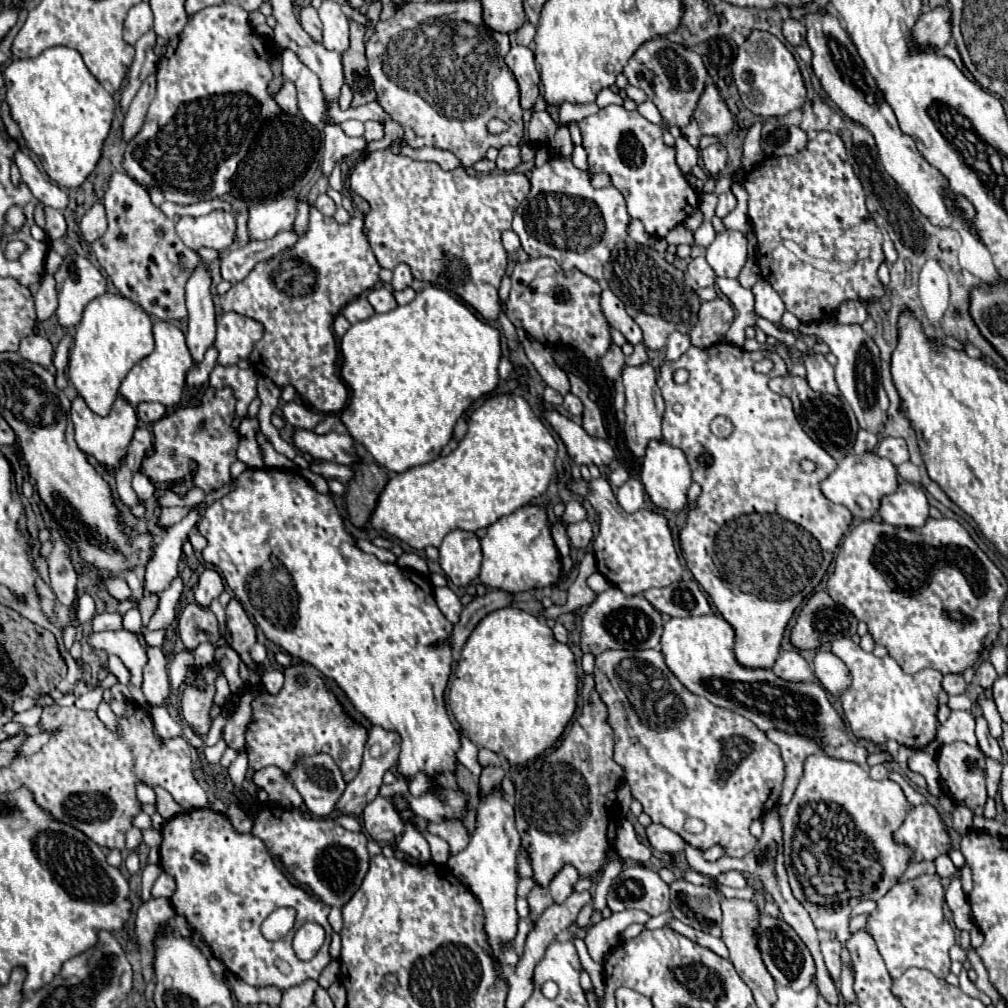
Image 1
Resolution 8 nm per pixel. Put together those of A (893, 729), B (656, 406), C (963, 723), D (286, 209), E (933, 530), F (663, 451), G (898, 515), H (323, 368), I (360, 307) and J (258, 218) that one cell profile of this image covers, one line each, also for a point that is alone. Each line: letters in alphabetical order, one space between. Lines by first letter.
A
B
C
D J
E
F
G
H
I

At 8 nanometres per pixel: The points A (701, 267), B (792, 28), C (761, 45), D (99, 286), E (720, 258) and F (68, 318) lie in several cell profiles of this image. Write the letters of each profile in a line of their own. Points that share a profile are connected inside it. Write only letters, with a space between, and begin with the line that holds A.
A
B
C
D F
E

